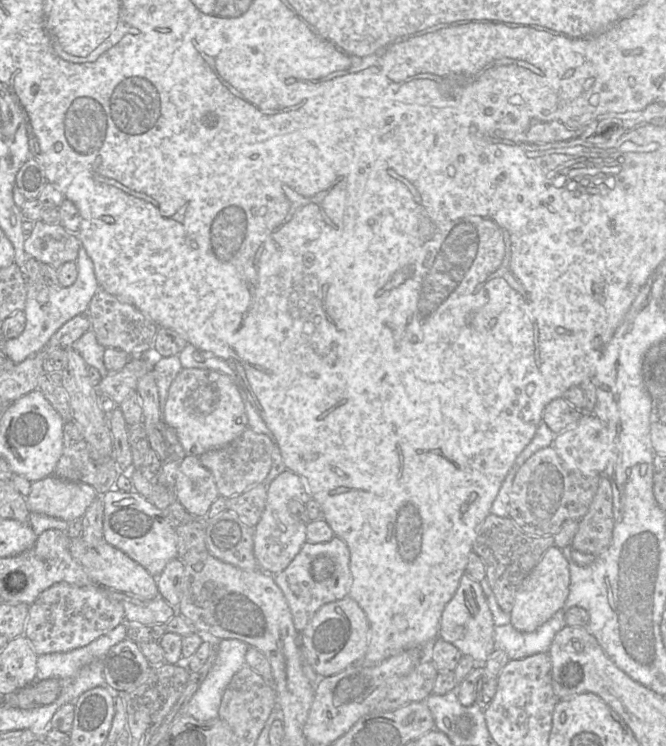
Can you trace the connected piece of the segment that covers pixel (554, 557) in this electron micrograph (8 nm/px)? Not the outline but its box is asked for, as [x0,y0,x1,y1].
[510,545,569,632]

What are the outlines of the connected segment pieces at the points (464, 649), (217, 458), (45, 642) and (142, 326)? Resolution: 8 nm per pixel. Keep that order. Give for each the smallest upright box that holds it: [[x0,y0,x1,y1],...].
[[438,573,495,664],[200,427,273,499],[24,582,126,655],[87,288,159,357]]

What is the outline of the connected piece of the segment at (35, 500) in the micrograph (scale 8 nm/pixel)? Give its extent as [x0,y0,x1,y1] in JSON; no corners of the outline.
[26,475,97,522]

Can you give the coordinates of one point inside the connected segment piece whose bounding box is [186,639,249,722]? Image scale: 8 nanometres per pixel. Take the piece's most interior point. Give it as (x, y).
(230, 658)

